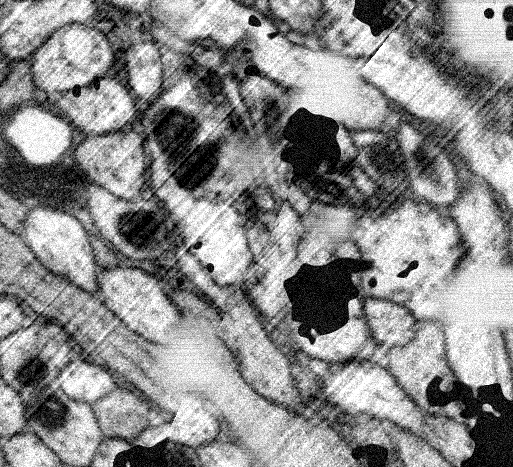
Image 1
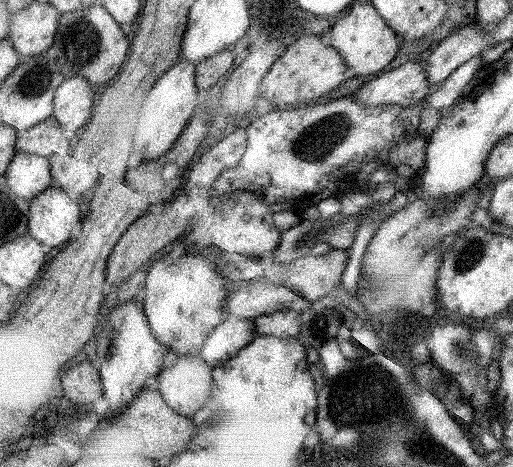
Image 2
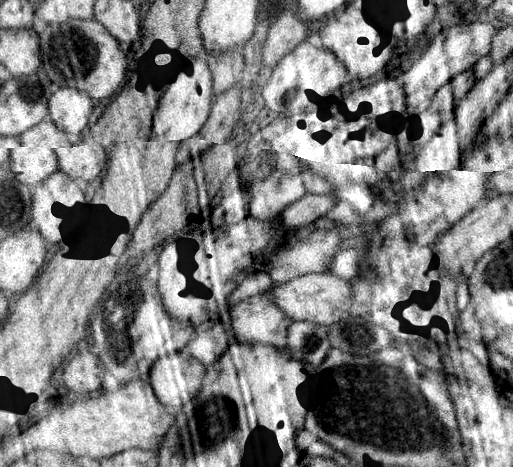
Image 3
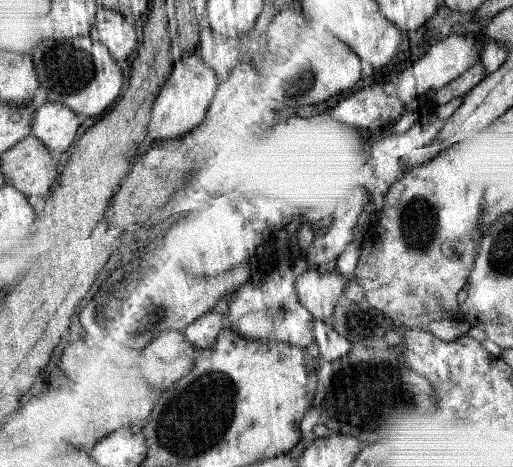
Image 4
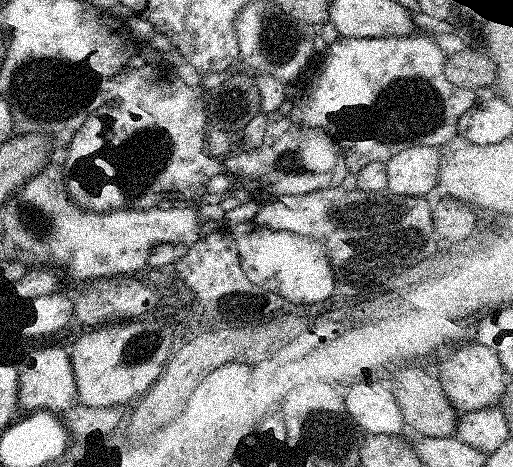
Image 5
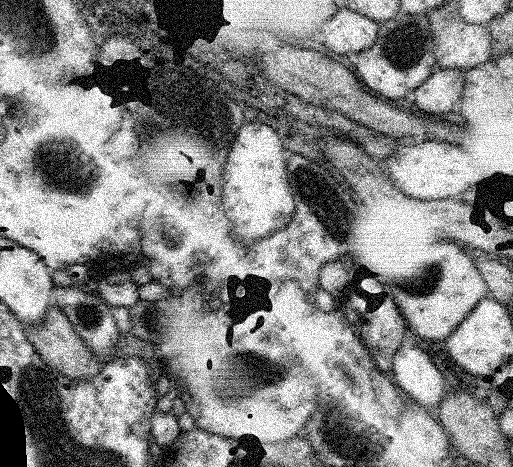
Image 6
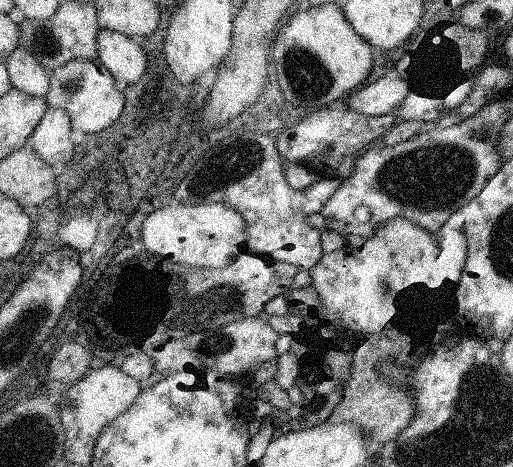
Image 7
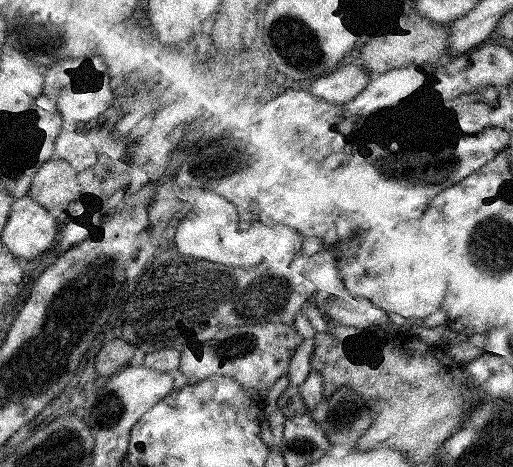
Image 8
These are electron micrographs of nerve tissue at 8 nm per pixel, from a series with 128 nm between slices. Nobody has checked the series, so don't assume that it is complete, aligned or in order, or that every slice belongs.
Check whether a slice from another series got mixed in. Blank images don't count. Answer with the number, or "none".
none

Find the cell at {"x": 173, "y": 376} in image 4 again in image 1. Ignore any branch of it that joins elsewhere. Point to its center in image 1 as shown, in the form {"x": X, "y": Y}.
{"x": 392, "y": 322}

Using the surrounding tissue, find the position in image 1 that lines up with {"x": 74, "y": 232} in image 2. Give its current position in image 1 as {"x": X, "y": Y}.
{"x": 211, "y": 409}

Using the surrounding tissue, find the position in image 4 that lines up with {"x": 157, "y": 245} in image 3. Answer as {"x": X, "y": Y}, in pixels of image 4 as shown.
{"x": 153, "y": 238}

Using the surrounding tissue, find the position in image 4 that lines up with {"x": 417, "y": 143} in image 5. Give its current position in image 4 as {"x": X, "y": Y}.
{"x": 167, "y": 393}

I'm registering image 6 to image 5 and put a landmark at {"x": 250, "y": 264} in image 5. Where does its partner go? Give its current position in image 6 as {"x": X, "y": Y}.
{"x": 278, "y": 220}

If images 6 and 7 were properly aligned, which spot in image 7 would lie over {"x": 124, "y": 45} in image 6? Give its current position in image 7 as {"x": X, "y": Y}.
{"x": 52, "y": 359}

